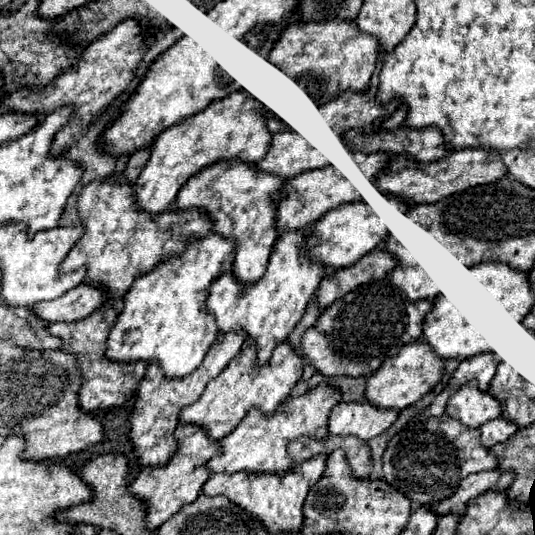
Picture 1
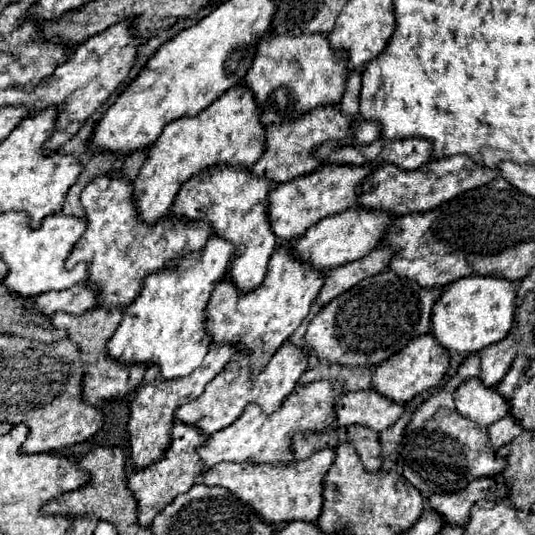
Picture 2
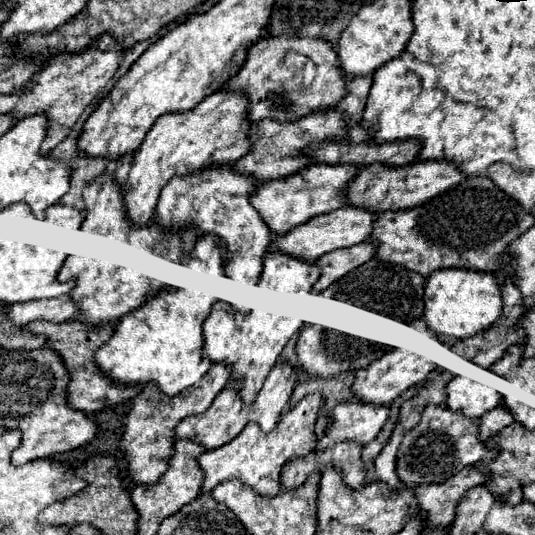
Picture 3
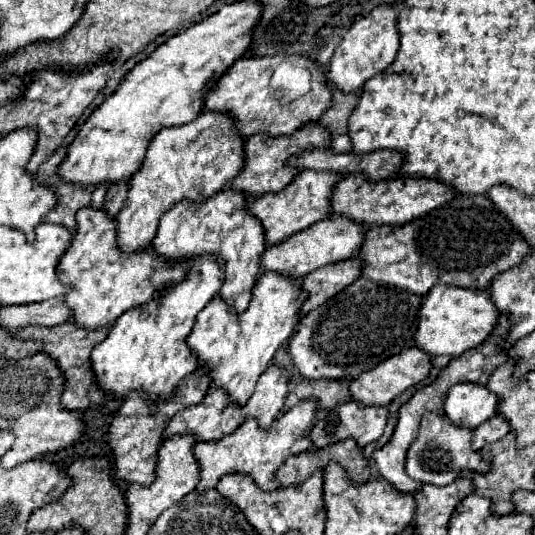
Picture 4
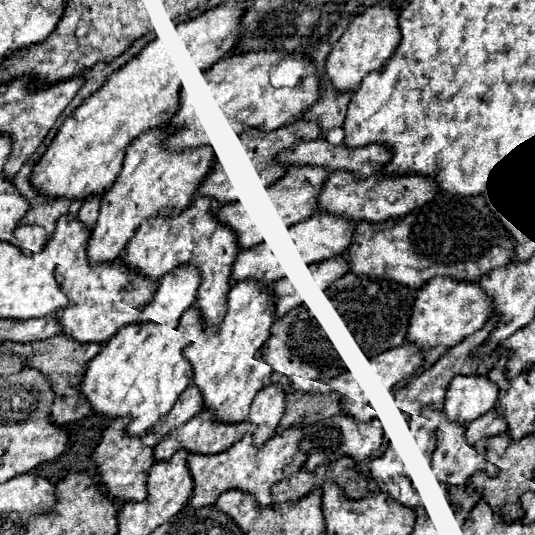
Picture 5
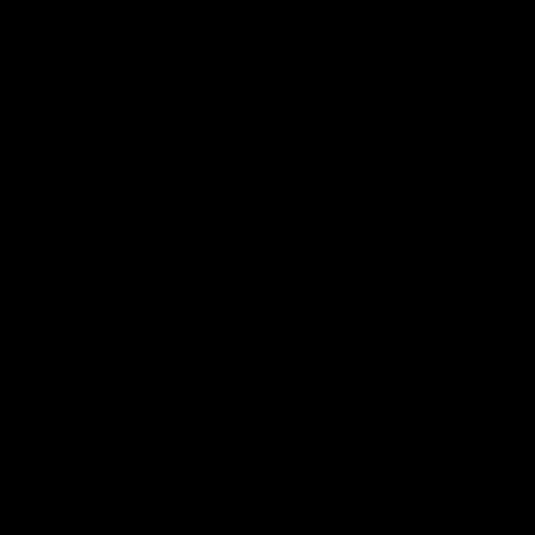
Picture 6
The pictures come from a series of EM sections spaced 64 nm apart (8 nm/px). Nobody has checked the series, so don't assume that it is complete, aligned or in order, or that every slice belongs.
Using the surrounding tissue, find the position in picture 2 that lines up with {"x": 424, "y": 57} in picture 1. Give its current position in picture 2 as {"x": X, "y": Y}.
{"x": 409, "y": 62}

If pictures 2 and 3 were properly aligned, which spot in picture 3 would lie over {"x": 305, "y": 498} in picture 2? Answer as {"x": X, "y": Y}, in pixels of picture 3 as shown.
{"x": 297, "y": 518}

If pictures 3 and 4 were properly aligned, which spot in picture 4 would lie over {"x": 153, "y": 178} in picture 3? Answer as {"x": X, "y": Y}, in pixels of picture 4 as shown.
{"x": 160, "y": 191}

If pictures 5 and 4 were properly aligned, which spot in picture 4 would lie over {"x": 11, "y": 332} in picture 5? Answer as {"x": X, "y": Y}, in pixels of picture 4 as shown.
{"x": 10, "y": 323}

